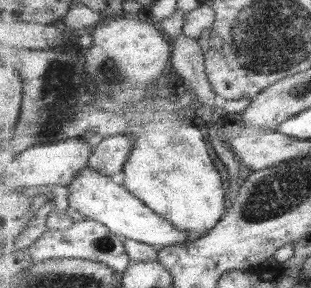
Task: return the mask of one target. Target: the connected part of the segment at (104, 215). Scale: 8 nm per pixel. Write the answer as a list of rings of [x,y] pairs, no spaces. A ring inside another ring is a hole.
[[[90,166],[82,169],[67,189],[69,205],[72,208],[83,218],[104,224],[114,235],[150,244],[158,251],[170,245],[182,245],[192,239],[186,232],[180,231],[162,216],[153,212],[139,197],[131,194],[123,186],[122,181],[106,176],[98,169]]]

